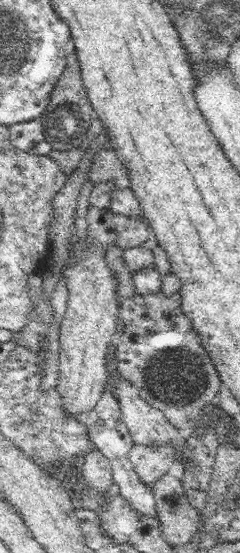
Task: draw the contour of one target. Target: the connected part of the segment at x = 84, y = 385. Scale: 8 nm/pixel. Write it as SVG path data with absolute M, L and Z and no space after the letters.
M89 207L88 213L86 213L86 220L88 222L88 236L86 237L84 249L86 257L76 263L70 271L63 273L67 282L68 300L59 332L59 375L55 390L63 401L61 405L63 411L65 411L67 417L72 419L75 419L76 415L80 415L80 413L86 413L94 409L102 395L102 391L106 389L109 378L108 369L106 368L106 355L108 355L108 350L112 345L110 339L116 332L116 320L119 315L118 288L116 288L116 280L114 280L116 276L110 272L106 258L104 258L108 245L116 245L116 239L118 239L118 232L116 232L116 226L114 226L114 213L109 208Z

